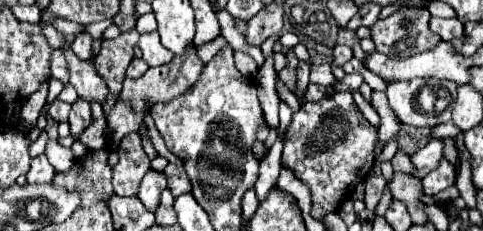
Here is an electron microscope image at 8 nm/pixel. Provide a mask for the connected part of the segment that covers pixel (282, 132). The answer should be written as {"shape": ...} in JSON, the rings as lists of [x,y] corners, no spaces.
{"shape":[[[281,102],[279,104],[279,136],[281,136],[281,140],[285,140],[287,138],[287,128],[289,128],[289,124],[291,124],[291,116],[293,116],[293,112],[291,112],[291,108],[285,104],[285,102]]]}

